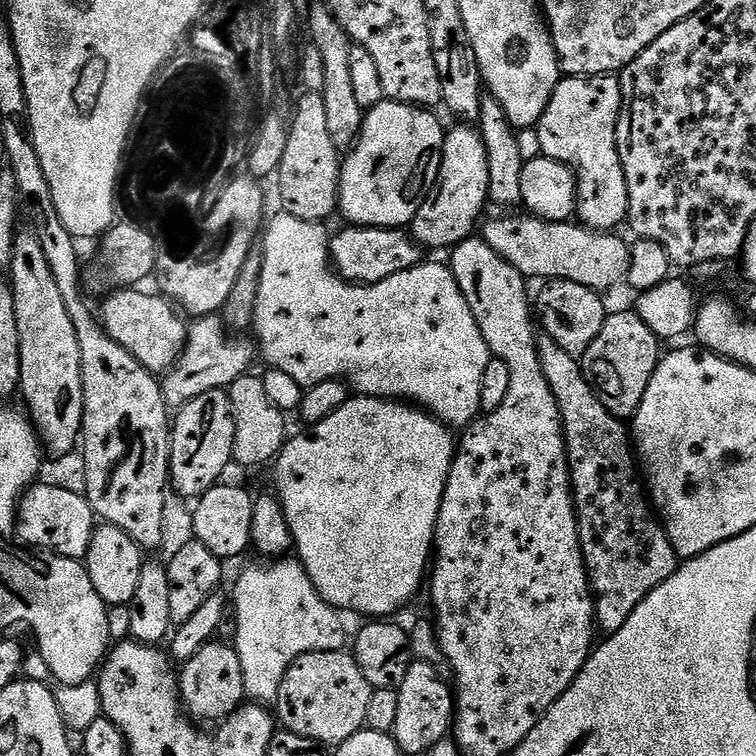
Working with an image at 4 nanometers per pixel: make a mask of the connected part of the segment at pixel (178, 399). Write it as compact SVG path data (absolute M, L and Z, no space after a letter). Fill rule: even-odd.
M213 314L193 319L188 327L182 354L162 380L164 400L169 409L179 410L186 402L198 398L198 394L206 394L206 390L227 390L238 378L249 375L251 368L248 367L252 359L257 359L258 348L251 339L244 339L248 338L237 338L230 334L230 329L224 325L223 315Z

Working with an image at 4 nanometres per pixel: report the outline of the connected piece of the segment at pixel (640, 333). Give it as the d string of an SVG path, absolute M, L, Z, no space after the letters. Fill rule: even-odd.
M635 310L605 315L602 334L590 342L590 350L579 357L579 362L584 377L610 414L621 418L636 415L642 394L646 394L646 386L650 386L650 378L654 378L654 370L660 364L660 348L662 341L646 322L642 322L642 318L638 318Z

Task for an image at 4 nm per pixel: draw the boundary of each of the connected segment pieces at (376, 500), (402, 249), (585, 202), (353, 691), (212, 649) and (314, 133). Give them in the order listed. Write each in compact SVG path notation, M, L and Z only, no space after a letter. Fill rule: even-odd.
M353 395L330 418L322 418L322 422L311 425L308 432L300 432L285 443L284 449L274 461L276 468L275 495L282 502L282 510L286 510L286 522L290 522L290 534L294 541L294 552L304 565L310 582L318 590L318 594L327 604L339 608L341 613L361 612L364 618L388 618L391 612L399 610L403 604L408 604L416 596L420 583L425 583L426 573L430 568L430 557L434 552L436 539L436 523L438 510L442 506L442 494L450 474L452 459L456 456L457 437L452 437L453 429L436 419L431 412L425 412L419 406L398 400L385 400L378 396Z
M344 226L330 240L330 259L342 279L354 284L377 284L402 270L410 270L425 259L421 248L404 228L357 228Z
M569 76L561 79L538 125L543 155L568 164L576 174L576 216L585 228L612 232L628 219L626 174L616 149L620 77Z
M351 651L302 654L302 658L298 658L294 666L286 670L286 678L282 678L282 686L278 690L278 698L274 705L274 715L282 725L283 731L310 738L321 746L339 746L346 742L346 738L358 734L365 727L366 710L370 707L373 691L362 670L358 670L358 662Z
M231 643L204 644L202 650L198 650L198 654L194 654L194 658L183 661L178 679L183 703L197 721L219 722L224 717L231 716L241 704L245 703L242 662L238 660L238 654Z
M304 92L296 104L296 113L291 113L286 138L286 150L282 157L279 170L276 171L274 183L280 191L279 207L286 214L294 214L294 218L302 218L306 222L328 222L328 219L338 212L340 202L340 165L342 163L341 149L334 146L326 119L326 102L319 92Z

